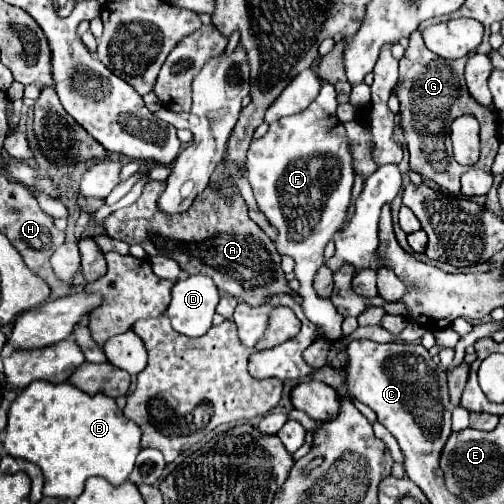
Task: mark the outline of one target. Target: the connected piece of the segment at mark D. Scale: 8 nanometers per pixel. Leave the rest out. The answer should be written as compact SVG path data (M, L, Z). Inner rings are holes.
M188 275L178 279L172 289L172 301L166 309L172 327L188 337L202 337L212 327L220 293L206 275Z

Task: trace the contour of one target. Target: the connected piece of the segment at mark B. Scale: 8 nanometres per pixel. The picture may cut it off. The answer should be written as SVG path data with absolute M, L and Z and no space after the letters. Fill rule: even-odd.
M48 381L30 383L10 405L8 425L4 433L4 449L12 457L36 463L44 473L44 495L58 499L76 499L84 491L88 477L104 477L112 485L122 485L134 469L136 455L140 453L140 427L126 419L112 397L102 393L88 395L70 383L52 385Z

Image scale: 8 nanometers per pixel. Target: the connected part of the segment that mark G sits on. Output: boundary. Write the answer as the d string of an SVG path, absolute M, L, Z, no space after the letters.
M437 17L423 21L420 29L416 29L408 37L408 47L404 57L400 59L400 79L398 85L394 87L394 93L400 101L400 127L404 131L406 147L410 153L410 167L420 173L426 179L436 181L446 193L458 195L460 193L460 175L464 173L460 163L456 163L452 155L452 141L450 141L450 125L454 119L460 115L472 113L482 127L482 153L478 159L480 169L490 171L490 165L496 157L498 151L498 133L500 125L494 115L494 105L482 107L480 103L474 103L470 99L470 93L466 91L466 81L464 81L464 65L466 57L458 61L446 61L426 49L424 39L422 39L422 29L430 25L448 20L448 17Z

